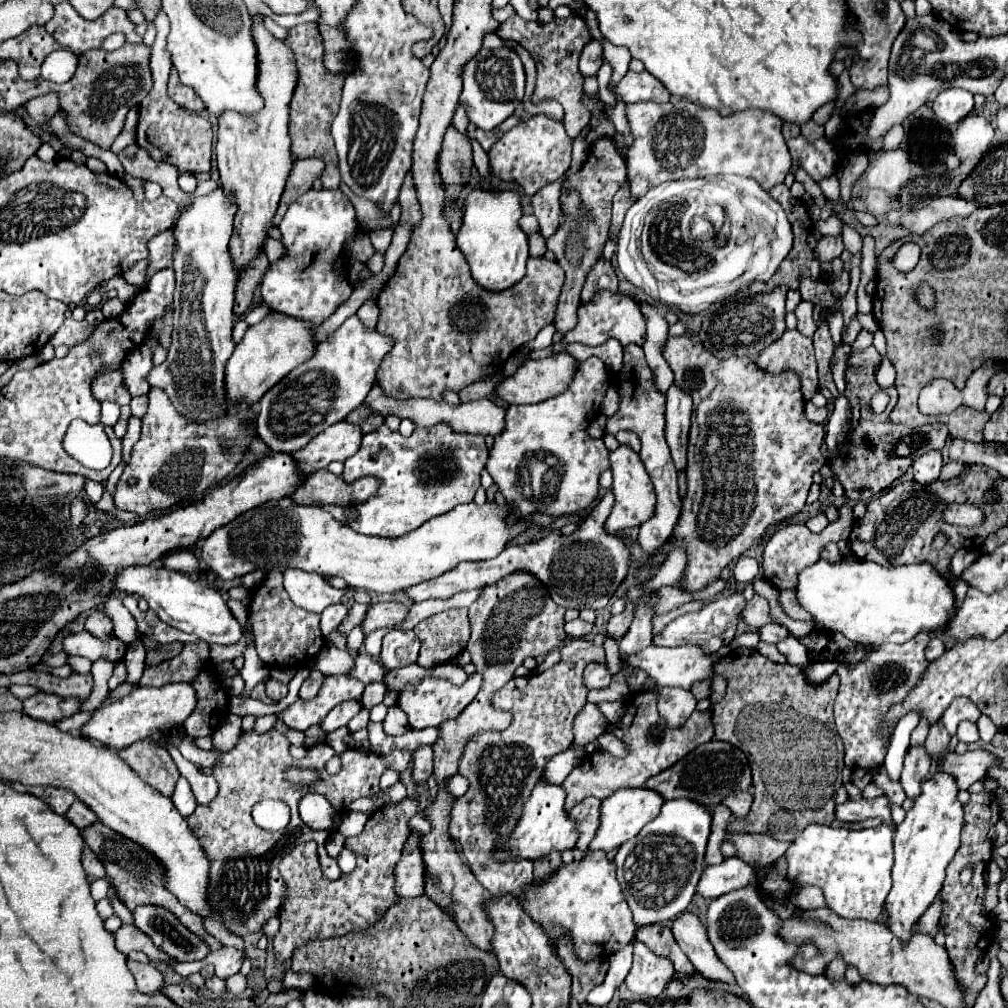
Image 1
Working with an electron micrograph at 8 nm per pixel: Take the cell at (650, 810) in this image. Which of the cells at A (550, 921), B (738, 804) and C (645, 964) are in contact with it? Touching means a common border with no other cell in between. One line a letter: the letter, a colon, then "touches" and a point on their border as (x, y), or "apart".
A: touches (597, 849)
B: apart
C: apart

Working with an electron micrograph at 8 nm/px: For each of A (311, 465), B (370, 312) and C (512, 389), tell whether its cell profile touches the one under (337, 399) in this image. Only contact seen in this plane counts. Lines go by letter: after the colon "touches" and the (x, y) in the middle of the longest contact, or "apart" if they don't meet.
A: touches (317, 435)
B: touches (363, 323)
C: apart

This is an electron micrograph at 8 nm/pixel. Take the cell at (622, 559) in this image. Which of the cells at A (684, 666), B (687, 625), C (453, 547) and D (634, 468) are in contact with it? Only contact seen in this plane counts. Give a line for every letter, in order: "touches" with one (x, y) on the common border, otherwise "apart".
A: apart
B: apart
C: touches (452, 568)
D: touches (608, 516)

